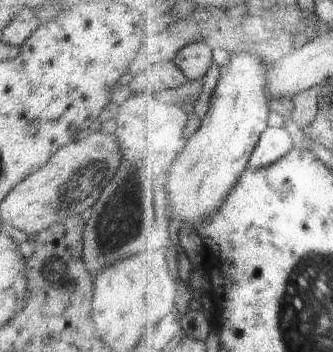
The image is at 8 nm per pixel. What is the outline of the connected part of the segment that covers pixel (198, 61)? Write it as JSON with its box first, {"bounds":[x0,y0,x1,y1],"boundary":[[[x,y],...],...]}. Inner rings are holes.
{"bounds":[174,42,215,81],"boundary":[[[205,42],[187,44],[174,58],[185,75],[195,81],[205,79],[215,63],[213,49]]]}

